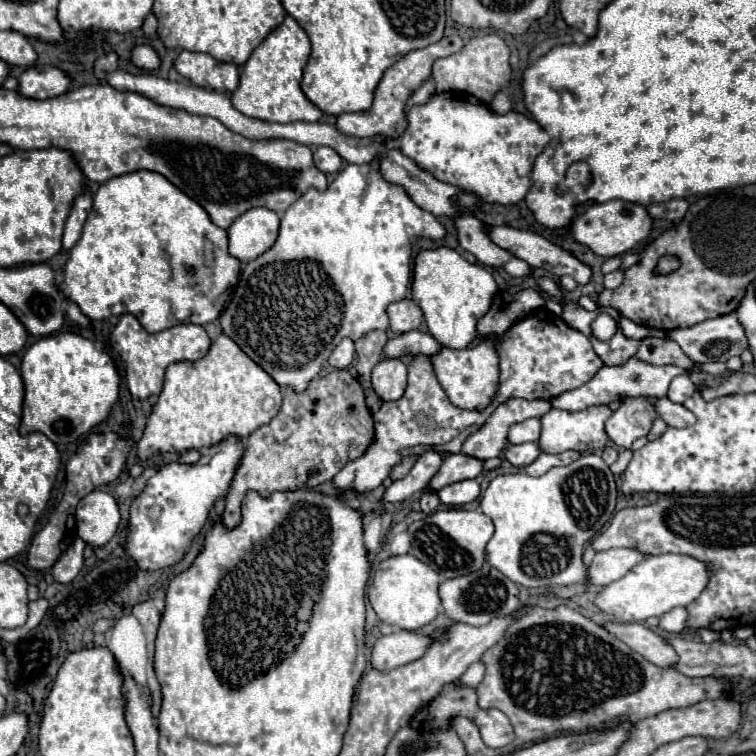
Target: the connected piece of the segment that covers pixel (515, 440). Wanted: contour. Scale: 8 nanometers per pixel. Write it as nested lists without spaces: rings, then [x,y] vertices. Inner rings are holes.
[[[529,418],[525,422],[513,424],[509,428],[509,444],[523,444],[523,442],[537,442],[541,436],[541,420],[539,418]]]

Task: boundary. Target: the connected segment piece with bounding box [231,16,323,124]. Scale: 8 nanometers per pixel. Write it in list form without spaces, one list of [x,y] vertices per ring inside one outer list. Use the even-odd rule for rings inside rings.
[[[287,16],[281,26],[277,26],[249,56],[249,60],[241,66],[241,82],[237,90],[231,94],[233,106],[249,116],[259,118],[263,122],[319,122],[323,112],[311,104],[305,94],[301,92],[301,76],[303,68],[311,56],[311,42],[305,30]]]

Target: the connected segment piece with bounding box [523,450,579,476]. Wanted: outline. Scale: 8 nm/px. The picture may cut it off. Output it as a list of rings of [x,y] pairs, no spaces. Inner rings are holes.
[[[567,450],[563,454],[545,454],[543,452],[535,462],[525,466],[523,470],[529,476],[541,476],[541,474],[545,474],[547,470],[551,470],[555,466],[565,466],[565,464],[575,462],[575,458],[579,458],[579,452],[575,452],[575,450]]]

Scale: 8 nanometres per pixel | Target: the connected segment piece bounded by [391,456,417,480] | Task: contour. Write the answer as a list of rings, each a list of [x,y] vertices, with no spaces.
[[[415,456],[413,458],[403,458],[395,468],[393,468],[393,472],[391,472],[391,478],[393,480],[401,480],[403,476],[407,476],[409,474],[409,470],[411,470],[411,466],[415,464]]]

